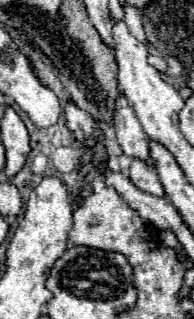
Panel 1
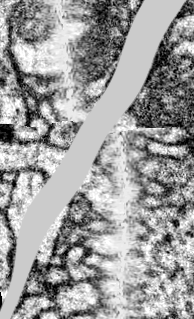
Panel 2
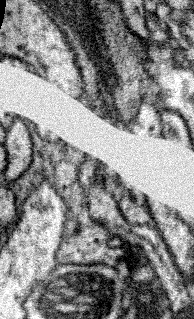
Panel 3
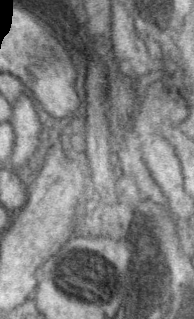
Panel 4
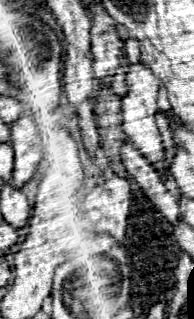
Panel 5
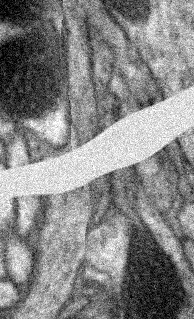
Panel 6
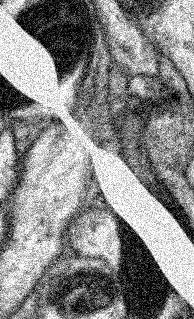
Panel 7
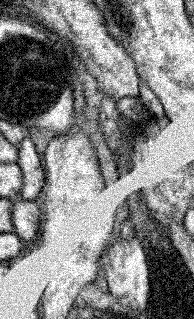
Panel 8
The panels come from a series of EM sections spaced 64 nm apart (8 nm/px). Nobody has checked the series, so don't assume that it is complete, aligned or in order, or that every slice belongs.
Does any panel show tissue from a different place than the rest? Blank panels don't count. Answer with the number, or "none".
2

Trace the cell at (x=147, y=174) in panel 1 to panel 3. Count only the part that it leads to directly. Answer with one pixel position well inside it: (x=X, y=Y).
(x=136, y=214)

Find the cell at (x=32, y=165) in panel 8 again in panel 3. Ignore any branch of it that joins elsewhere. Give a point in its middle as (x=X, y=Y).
(x=19, y=146)

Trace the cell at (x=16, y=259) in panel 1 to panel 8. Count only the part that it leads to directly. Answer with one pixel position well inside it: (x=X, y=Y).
(x=73, y=198)

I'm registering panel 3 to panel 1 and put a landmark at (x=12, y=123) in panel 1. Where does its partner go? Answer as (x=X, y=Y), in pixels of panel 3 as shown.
(x=14, y=131)

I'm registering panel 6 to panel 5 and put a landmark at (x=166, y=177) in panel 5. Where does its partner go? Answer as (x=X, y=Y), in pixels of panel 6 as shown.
(x=172, y=223)

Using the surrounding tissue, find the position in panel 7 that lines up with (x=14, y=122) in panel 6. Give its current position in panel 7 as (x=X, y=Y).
(x=1, y=114)

